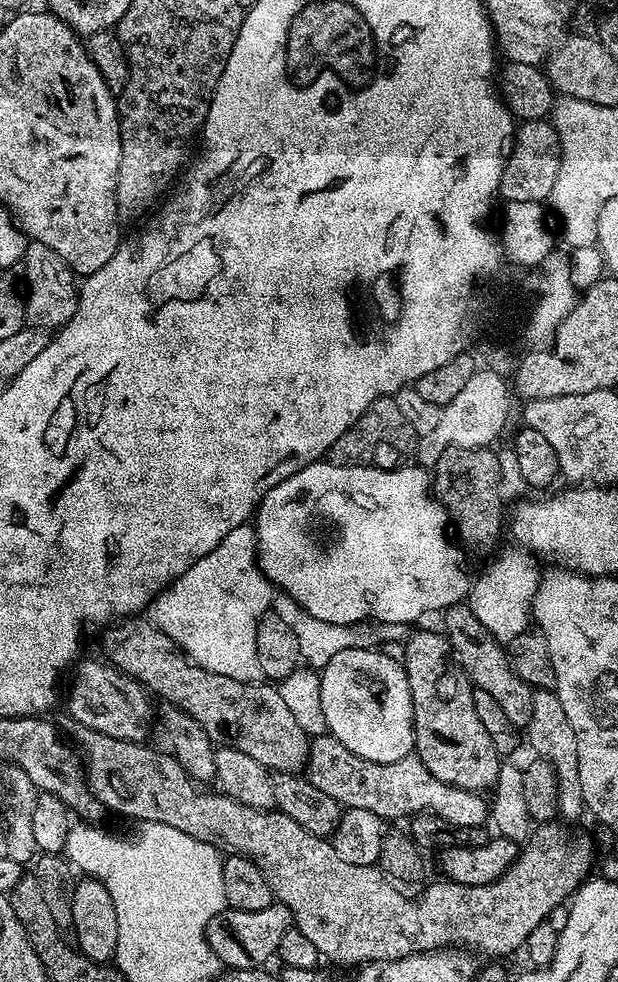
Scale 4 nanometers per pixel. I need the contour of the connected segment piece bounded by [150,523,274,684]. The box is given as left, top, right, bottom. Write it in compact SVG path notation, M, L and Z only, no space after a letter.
M247 523L238 526L234 530L230 530L230 534L226 534L226 538L222 538L222 542L218 546L214 546L214 550L210 550L210 554L206 554L206 558L194 562L194 566L190 566L190 570L186 570L186 574L182 574L180 579L173 580L171 584L167 585L164 591L152 601L150 605L150 616L156 627L161 628L172 639L173 644L181 649L193 664L201 664L206 670L210 670L214 674L222 674L226 678L234 678L238 682L251 684L258 676L256 666L256 627L263 616L273 607L273 604L274 585L265 576L264 571L260 569L256 555L256 529L251 523Z

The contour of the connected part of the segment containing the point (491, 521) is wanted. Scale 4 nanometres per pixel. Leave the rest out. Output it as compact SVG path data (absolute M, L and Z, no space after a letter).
M450 445L434 467L430 484L435 499L451 517L455 535L457 532L464 542L490 544L497 540L502 528L504 500L500 497L500 460L492 451L491 447L466 449Z

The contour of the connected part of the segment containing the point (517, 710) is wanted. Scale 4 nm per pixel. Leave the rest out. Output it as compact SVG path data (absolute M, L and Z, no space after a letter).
M467 603L453 604L443 613L442 619L444 619L445 628L443 631L452 641L453 649L459 653L459 662L467 672L468 679L476 688L486 690L490 698L496 699L498 706L506 710L506 718L510 718L510 722L517 730L527 729L531 722L531 715L534 714L534 698L532 697L534 690L522 678L518 678L518 674L512 668L505 645L495 640L486 630L486 626L478 622L478 618L468 609Z

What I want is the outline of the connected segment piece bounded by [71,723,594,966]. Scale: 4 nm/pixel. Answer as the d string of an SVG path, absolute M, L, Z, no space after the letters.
M73 723L71 727L73 736L71 736L71 739L74 741L75 747L78 749L79 755L82 757L86 779L88 781L88 789L99 803L101 800L110 811L117 812L120 816L129 816L130 819L140 820L139 822L143 822L144 824L165 824L166 826L174 826L174 830L182 830L182 834L190 834L190 838L198 838L198 842L213 844L221 853L227 854L228 856L244 856L247 860L254 861L258 866L258 870L262 870L266 882L270 882L270 890L272 891L273 897L275 897L279 903L285 904L290 910L295 928L297 928L297 930L299 930L306 938L310 938L310 942L314 942L314 946L320 951L320 955L325 961L333 960L336 964L356 964L355 966L363 966L372 963L374 960L397 960L403 956L415 956L417 952L438 952L457 946L465 950L475 950L481 957L483 957L482 955L508 956L511 952L521 951L521 949L525 947L527 940L530 938L531 931L540 923L547 921L549 919L549 912L554 910L558 901L567 901L572 893L577 891L580 885L589 879L590 873L588 873L588 871L590 871L591 868L593 871L594 868L594 852L592 856L592 844L594 848L594 840L591 840L588 836L576 836L573 838L572 844L568 844L567 838L560 836L553 842L553 844L529 843L527 845L527 847L529 846L528 852L521 851L519 855L517 855L514 863L512 863L508 872L500 876L499 883L501 885L508 884L508 888L500 888L501 886L493 887L493 885L490 884L487 884L486 886L466 886L465 884L443 882L444 884L430 885L421 896L403 896L403 894L399 892L401 889L397 887L393 881L389 880L388 877L380 871L379 867L354 866L354 862L346 862L336 853L335 847L333 847L325 837L310 834L302 826L298 826L298 822L294 822L294 818L290 818L284 812L279 810L251 808L242 802L238 802L233 796L224 795L223 791L220 790L215 790L216 792L207 792L208 788L201 786L199 783L192 780L191 777L184 772L182 766L176 761L175 757L167 751L163 750L163 752L159 752L158 749L151 748L151 743L148 742L110 738L110 734L98 734L94 730L90 730L86 726L82 726L78 723Z

